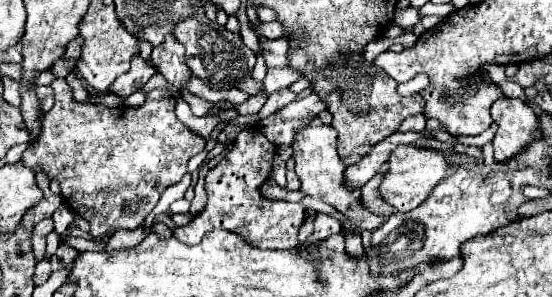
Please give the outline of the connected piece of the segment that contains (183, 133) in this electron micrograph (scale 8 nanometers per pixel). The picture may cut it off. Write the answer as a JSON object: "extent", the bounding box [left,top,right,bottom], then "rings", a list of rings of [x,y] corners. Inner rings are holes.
{"extent":[21,78,205,238],"rings":[[[57,78],[51,88],[55,90],[55,106],[43,116],[43,132],[39,140],[25,150],[21,160],[31,168],[41,164],[49,178],[59,180],[65,204],[75,214],[89,220],[89,234],[93,238],[101,238],[109,230],[139,228],[159,202],[163,190],[183,178],[187,162],[205,148],[205,140],[175,116],[175,94],[171,90],[151,90],[141,108],[105,108],[77,102],[65,78]]]}

